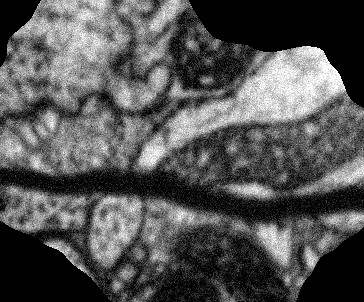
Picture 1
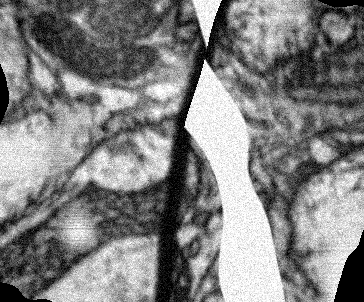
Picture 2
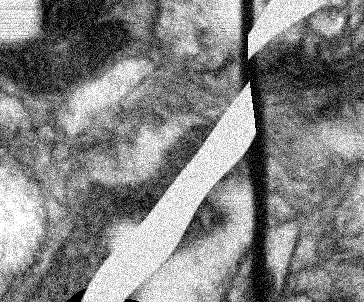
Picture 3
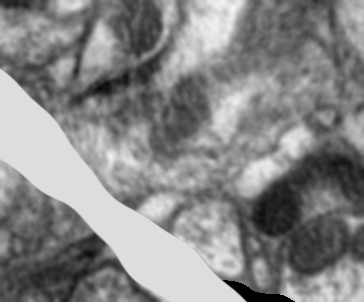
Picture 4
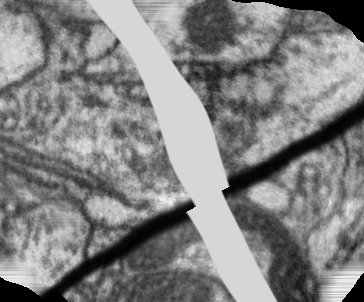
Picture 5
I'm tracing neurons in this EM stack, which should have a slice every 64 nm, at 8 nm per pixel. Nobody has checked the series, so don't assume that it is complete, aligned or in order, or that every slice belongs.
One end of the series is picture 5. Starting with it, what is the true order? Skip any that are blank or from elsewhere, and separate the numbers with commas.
5, 4, 3, 2, 1

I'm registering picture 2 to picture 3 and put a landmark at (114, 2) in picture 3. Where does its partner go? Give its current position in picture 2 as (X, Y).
(155, 29)

